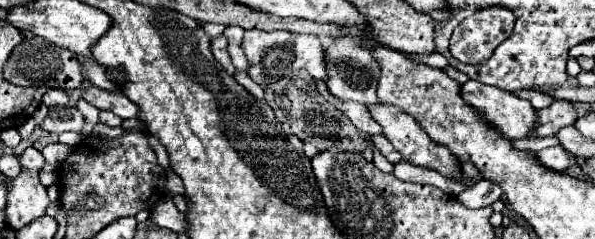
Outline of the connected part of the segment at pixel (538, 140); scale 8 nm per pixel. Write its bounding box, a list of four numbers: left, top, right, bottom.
[512,136,559,152]

